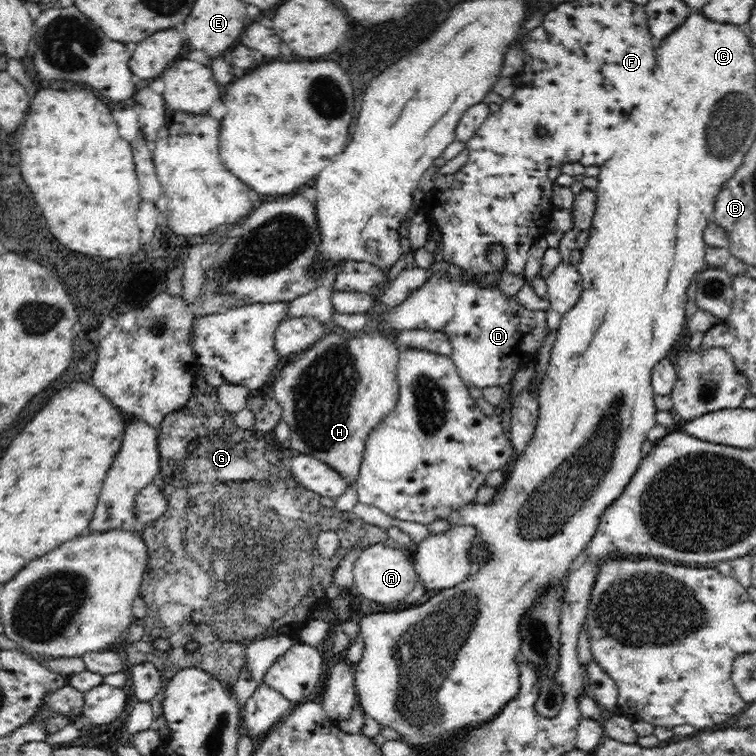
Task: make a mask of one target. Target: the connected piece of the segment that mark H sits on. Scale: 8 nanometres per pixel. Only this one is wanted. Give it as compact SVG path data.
M384 326L373 332L335 331L310 348L301 351L298 358L281 366L272 384L274 400L282 409L281 418L290 427L289 439L294 450L302 455L310 455L334 467L344 475L350 486L354 486L365 451L368 433L394 410L399 397L396 372L398 370L399 348L394 341L395 332Z

